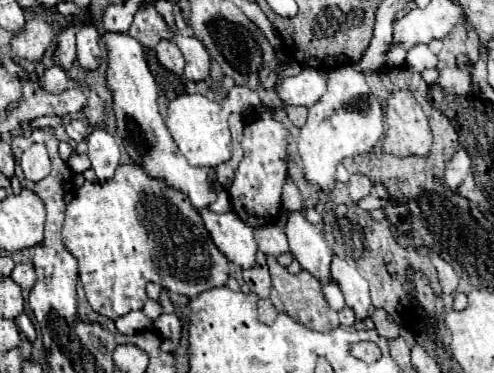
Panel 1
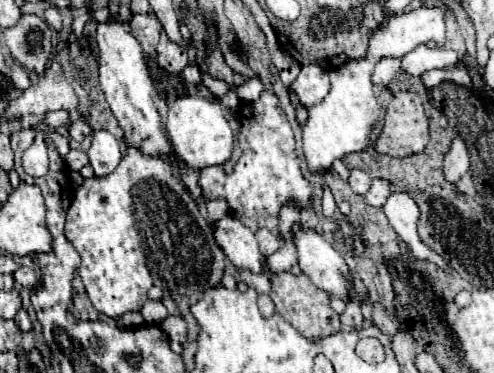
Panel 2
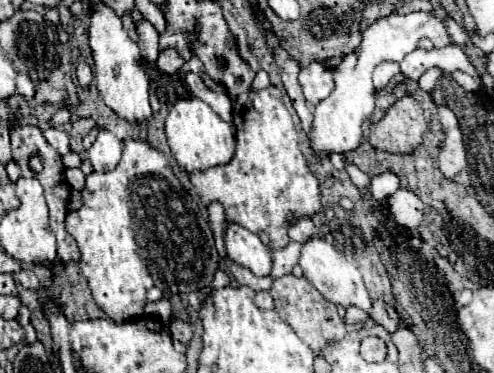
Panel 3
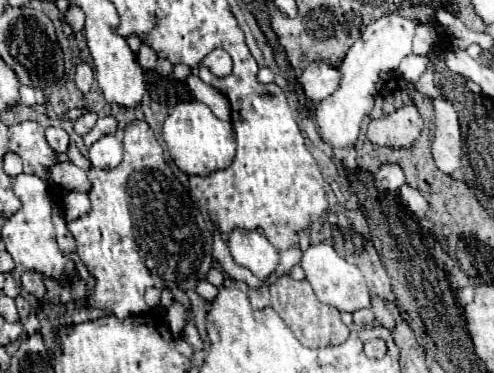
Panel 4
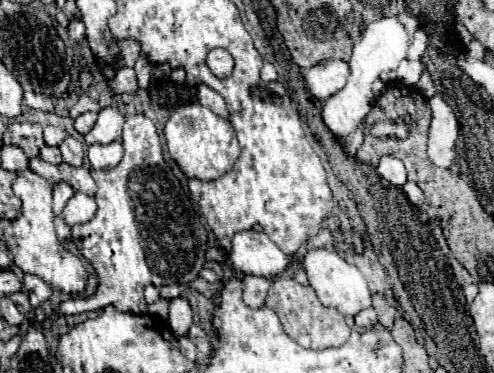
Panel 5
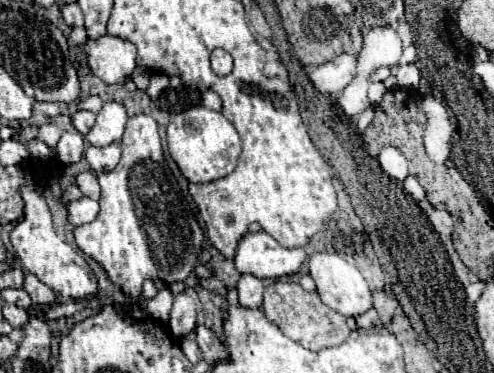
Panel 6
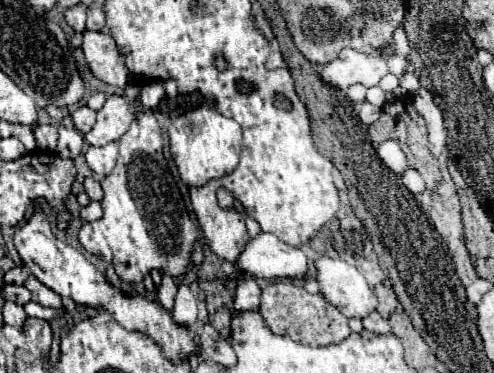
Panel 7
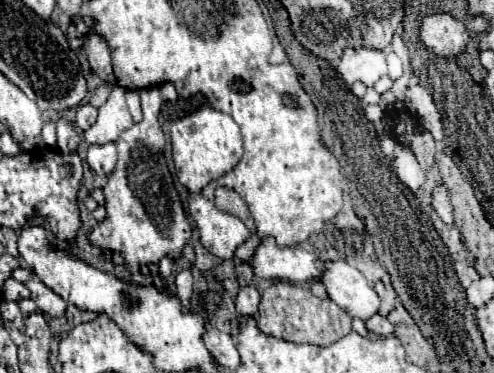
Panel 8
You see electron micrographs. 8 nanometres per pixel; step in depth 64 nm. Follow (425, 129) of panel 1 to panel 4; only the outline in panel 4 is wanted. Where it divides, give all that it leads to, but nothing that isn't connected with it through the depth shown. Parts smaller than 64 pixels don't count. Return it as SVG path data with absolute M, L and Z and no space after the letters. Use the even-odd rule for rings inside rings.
M410 102L380 120L372 120L368 126L368 140L388 148L410 148L424 128L418 108Z

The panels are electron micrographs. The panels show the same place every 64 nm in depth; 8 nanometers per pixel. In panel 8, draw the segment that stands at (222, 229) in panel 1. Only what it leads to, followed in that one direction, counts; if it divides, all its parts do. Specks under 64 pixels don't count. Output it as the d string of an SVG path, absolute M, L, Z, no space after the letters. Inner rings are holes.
M272 236L260 240L250 266L258 278L280 278L294 284L322 276L322 258L298 246L280 248Z

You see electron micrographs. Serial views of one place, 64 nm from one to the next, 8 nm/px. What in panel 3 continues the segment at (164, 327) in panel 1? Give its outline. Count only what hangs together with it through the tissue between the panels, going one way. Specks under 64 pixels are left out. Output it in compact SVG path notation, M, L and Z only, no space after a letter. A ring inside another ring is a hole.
M172 318L168 322L168 330L170 330L170 336L172 340L176 342L182 342L182 344L188 344L190 338L192 338L192 330L190 330L190 324L180 320L180 318Z

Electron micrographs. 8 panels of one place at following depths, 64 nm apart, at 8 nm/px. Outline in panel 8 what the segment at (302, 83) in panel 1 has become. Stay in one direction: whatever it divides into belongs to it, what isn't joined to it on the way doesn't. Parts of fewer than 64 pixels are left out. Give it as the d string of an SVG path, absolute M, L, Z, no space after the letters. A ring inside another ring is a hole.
M346 48L340 60L336 60L330 68L340 76L346 86L352 86L354 82L374 86L388 72L384 52L370 48Z

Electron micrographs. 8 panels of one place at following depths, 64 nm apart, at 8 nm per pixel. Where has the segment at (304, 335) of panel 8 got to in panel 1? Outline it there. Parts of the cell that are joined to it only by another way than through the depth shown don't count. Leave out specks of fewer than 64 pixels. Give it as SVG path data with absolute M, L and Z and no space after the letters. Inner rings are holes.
M268 256L268 268L270 268L270 276L272 276L272 294L270 300L276 306L278 312L286 312L292 318L300 320L304 326L318 330L318 332L328 332L338 328L338 314L336 310L332 310L324 296L322 296L322 288L320 288L320 280L316 280L310 272L302 270L298 274L288 274L284 270L284 266L278 264L278 260L274 256Z

